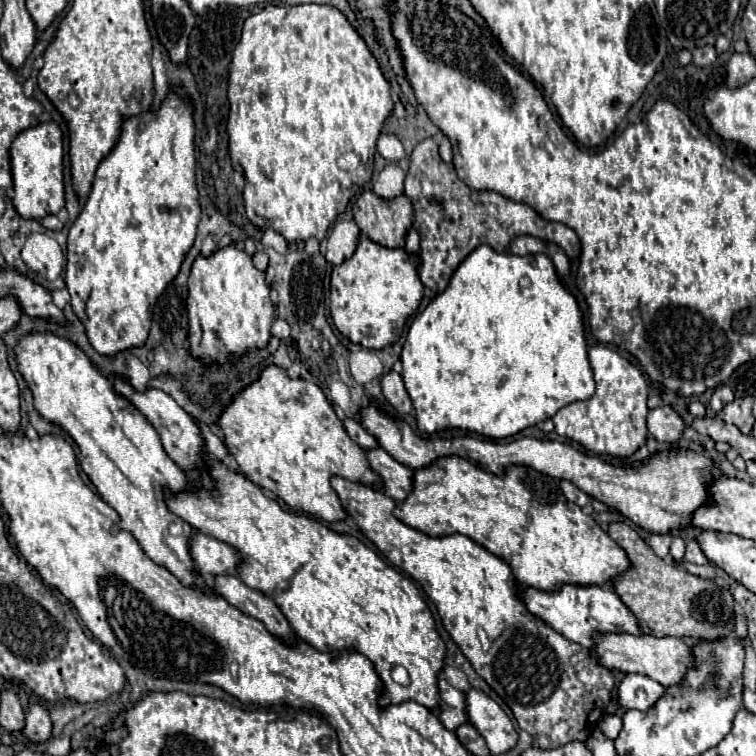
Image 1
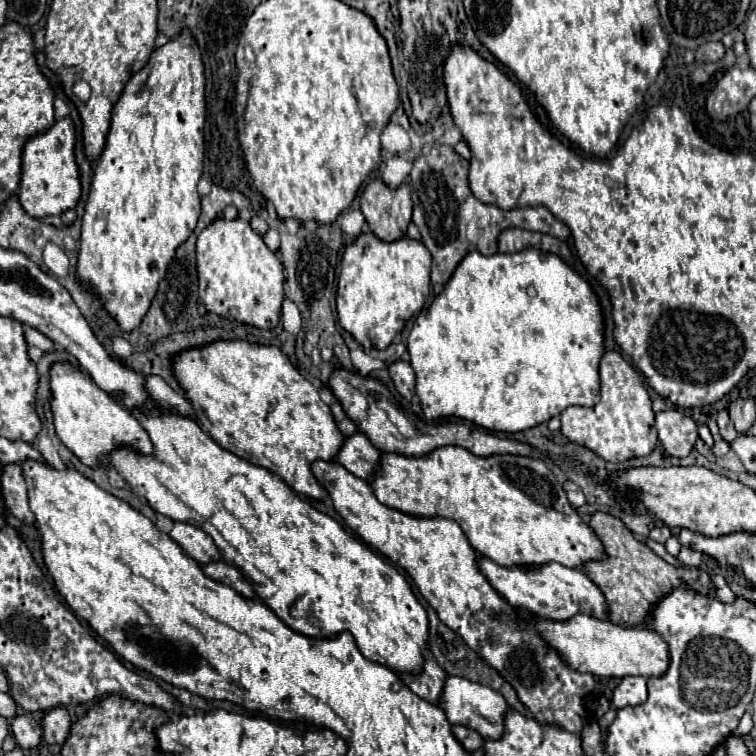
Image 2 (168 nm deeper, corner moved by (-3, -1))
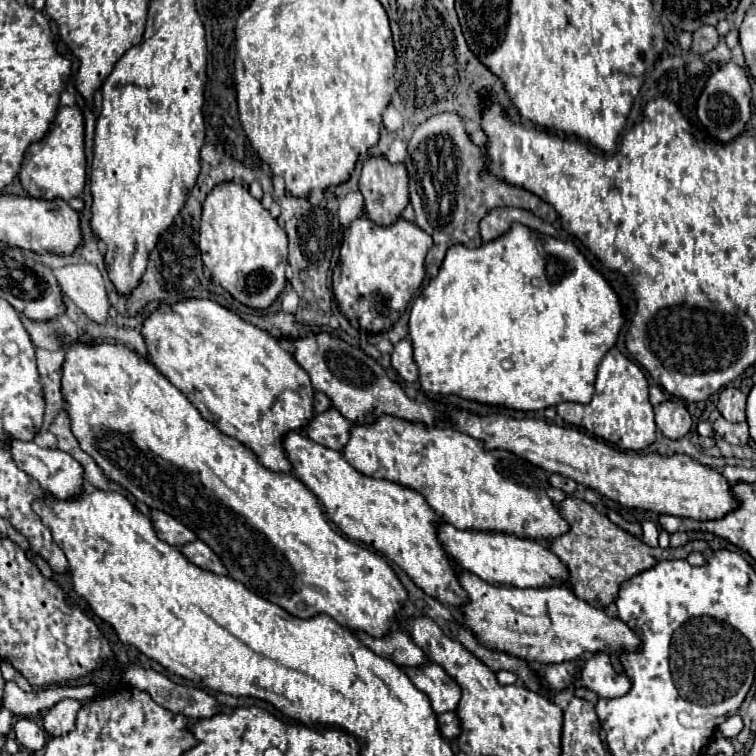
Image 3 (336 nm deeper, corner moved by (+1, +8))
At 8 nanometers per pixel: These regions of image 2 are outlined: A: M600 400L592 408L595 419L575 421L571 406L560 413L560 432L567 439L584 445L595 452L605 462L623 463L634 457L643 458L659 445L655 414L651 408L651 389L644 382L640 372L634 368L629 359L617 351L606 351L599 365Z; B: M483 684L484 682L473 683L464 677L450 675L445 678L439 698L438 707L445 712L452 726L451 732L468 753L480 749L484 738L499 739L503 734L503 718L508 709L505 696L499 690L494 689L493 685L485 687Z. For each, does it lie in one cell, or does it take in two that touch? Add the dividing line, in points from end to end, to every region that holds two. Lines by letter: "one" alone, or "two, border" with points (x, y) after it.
A: one
B: two, border (452, 726), (454, 724), (468, 726), (476, 730), (483, 738)

